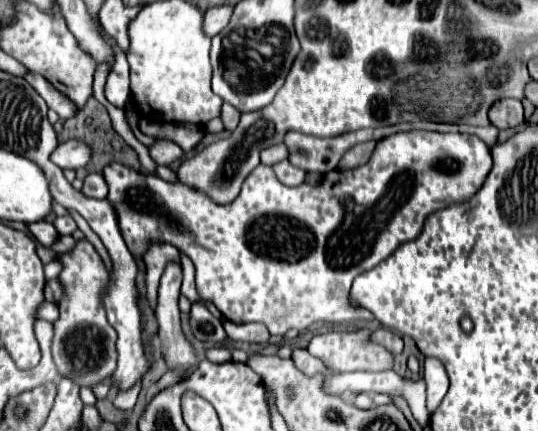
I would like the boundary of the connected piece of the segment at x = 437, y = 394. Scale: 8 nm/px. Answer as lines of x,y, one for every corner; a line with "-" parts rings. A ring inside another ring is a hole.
426,357
426,361
424,361
424,381
428,385
428,411
434,413
434,409
438,409
440,401
444,399
444,395
448,391
448,375
446,375
440,359

